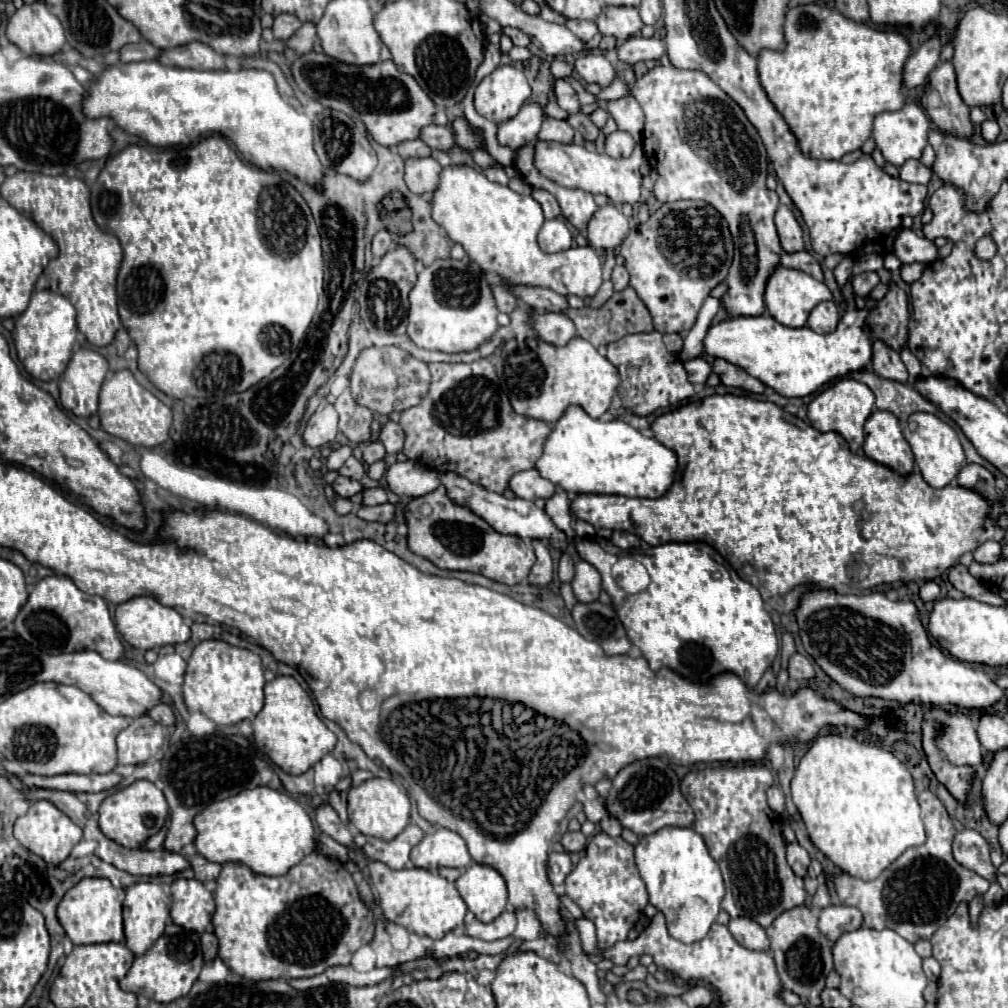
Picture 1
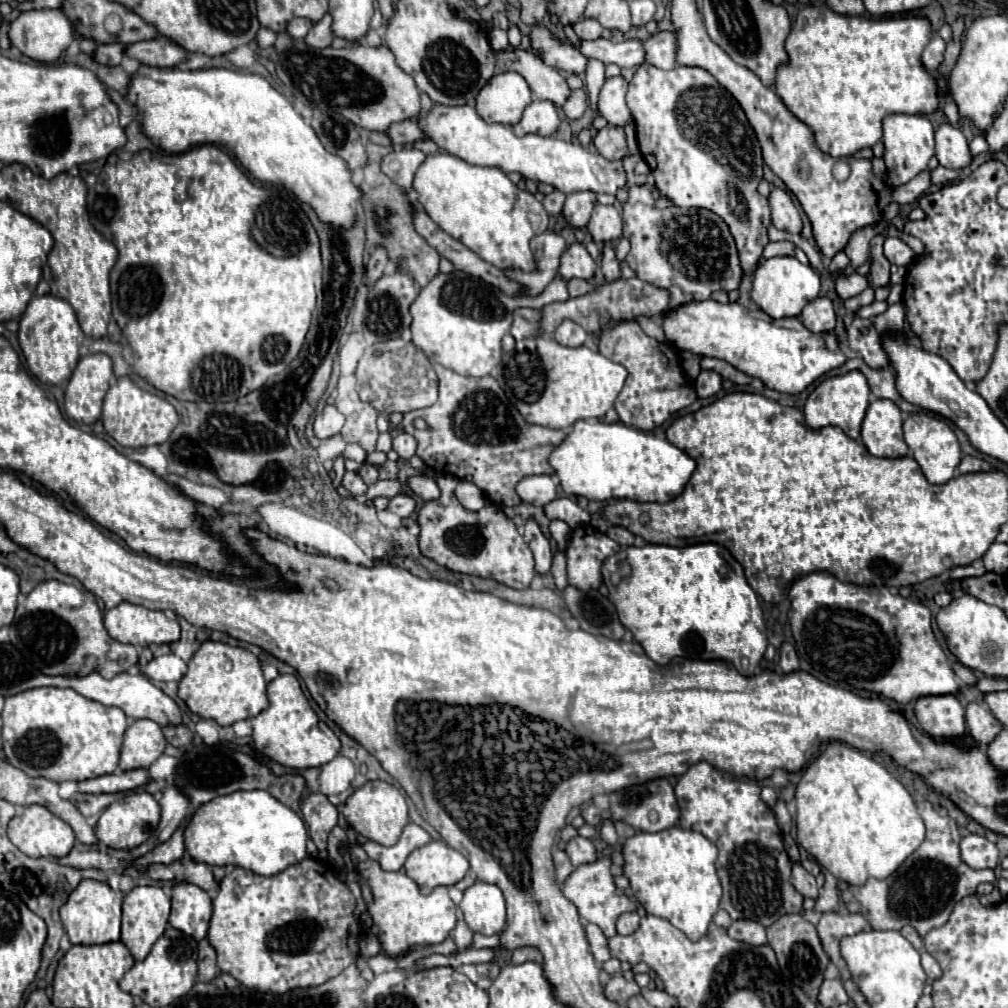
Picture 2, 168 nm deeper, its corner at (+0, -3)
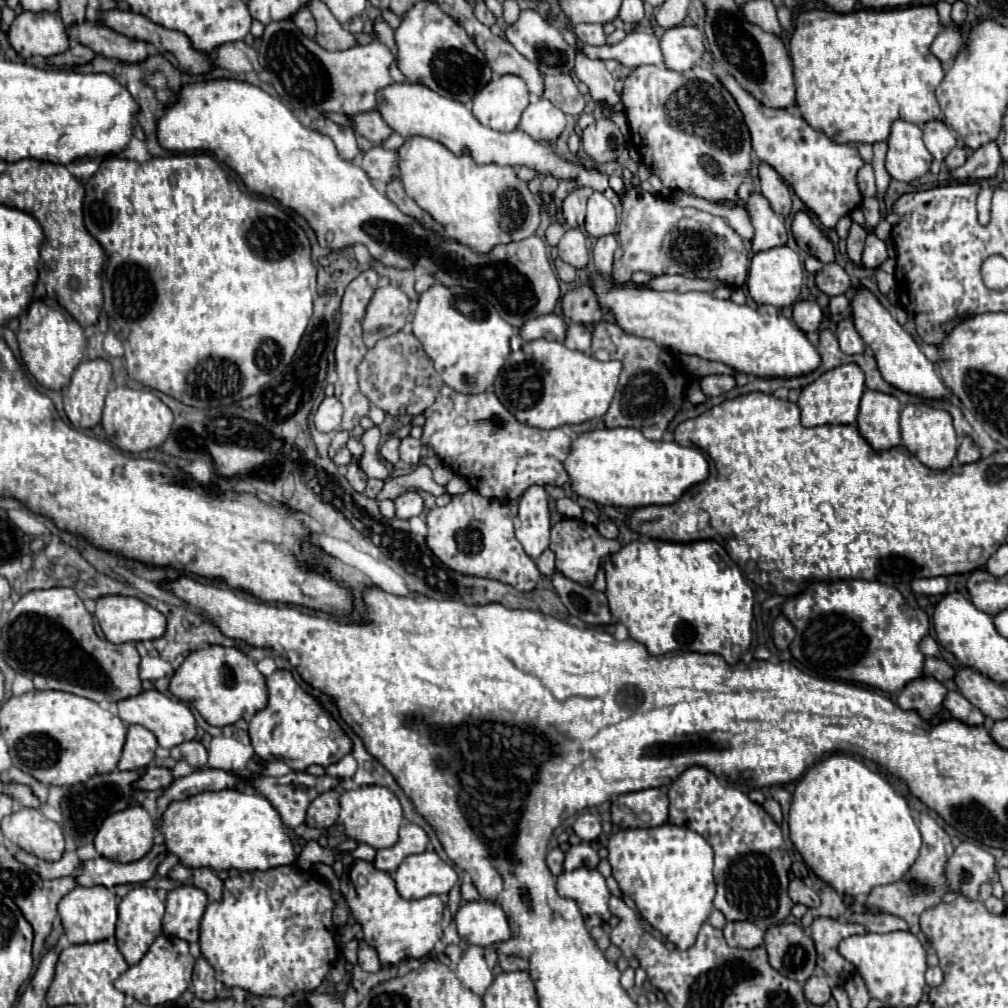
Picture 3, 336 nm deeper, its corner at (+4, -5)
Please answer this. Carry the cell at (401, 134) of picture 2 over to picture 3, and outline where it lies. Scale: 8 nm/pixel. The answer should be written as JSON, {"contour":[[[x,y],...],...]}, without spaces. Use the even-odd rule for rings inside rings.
{"contour":[[[370,111],[370,113],[362,113],[362,117],[352,117],[354,119],[354,129],[362,135],[362,137],[366,137],[366,139],[370,139],[372,143],[376,143],[376,145],[380,145],[382,141],[386,141],[394,131],[392,131],[392,127],[384,121],[384,117],[378,113],[378,111]]]}

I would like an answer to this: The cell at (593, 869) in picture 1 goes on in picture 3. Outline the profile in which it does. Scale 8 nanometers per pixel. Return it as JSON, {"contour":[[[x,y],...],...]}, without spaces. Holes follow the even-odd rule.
{"contour":[[[580,867],[574,871],[564,871],[558,877],[558,895],[576,901],[586,925],[598,923],[608,931],[608,921],[612,917],[608,911],[610,891],[598,869]]]}

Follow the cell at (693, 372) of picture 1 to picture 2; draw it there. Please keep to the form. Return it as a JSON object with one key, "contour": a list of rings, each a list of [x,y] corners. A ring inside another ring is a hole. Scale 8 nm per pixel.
{"contour":[[[702,371],[696,379],[696,393],[700,399],[712,397],[722,389],[722,377],[714,371]]]}

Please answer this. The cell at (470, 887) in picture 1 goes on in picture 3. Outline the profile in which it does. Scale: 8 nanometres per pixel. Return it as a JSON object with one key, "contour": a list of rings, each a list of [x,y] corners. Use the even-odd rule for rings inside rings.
{"contour":[[[466,901],[460,905],[456,917],[458,935],[468,945],[494,945],[510,939],[508,919],[504,909],[494,901]]]}

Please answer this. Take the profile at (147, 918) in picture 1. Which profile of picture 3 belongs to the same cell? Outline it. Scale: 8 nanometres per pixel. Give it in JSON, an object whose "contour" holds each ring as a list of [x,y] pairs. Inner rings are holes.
{"contour":[[[134,887],[128,891],[128,895],[118,905],[118,923],[116,923],[116,945],[122,951],[128,965],[138,963],[152,941],[162,933],[162,915],[164,915],[164,903],[158,899],[154,889],[148,887]]]}

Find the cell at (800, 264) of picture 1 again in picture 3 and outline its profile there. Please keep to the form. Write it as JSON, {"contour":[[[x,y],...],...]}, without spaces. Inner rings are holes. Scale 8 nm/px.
{"contour":[[[752,193],[752,197],[748,199],[748,213],[756,229],[756,235],[752,239],[754,253],[768,251],[772,247],[780,247],[788,243],[788,231],[784,225],[784,217],[776,215],[760,193]]]}

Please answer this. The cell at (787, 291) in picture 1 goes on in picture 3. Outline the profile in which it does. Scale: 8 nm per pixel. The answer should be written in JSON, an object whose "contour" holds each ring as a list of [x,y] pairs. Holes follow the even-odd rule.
{"contour":[[[788,245],[784,247],[774,247],[762,253],[756,253],[752,257],[750,269],[748,269],[748,293],[750,297],[760,305],[774,305],[778,309],[790,307],[800,299],[800,291],[804,285],[804,267],[800,263],[800,257],[794,249]]]}

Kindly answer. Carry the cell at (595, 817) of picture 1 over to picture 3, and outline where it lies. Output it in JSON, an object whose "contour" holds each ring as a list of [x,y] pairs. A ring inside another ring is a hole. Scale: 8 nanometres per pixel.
{"contour":[[[582,813],[582,815],[578,815],[578,819],[576,819],[576,823],[572,825],[572,829],[574,829],[574,833],[576,833],[580,839],[584,839],[584,841],[592,841],[592,839],[596,839],[596,837],[602,833],[600,819],[598,819],[596,815],[592,815],[592,813]]]}

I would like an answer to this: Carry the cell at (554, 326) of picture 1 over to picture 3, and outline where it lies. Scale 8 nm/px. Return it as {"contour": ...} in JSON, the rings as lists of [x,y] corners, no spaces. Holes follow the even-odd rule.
{"contour":[[[568,323],[566,337],[564,337],[564,345],[568,349],[576,349],[576,351],[588,353],[590,351],[590,341],[592,341],[592,333],[584,325]]]}

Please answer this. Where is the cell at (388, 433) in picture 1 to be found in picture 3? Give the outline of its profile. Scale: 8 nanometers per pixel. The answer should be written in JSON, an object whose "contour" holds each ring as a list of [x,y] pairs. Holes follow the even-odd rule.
{"contour":[[[404,437],[404,439],[400,441],[398,451],[400,451],[400,459],[402,459],[404,463],[416,467],[418,461],[420,461],[420,455],[422,455],[422,445],[420,445],[420,441],[414,439],[414,437]]]}

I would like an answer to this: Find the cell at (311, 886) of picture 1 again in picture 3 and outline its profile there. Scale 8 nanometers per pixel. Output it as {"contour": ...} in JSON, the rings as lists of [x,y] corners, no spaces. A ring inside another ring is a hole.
{"contour":[[[294,865],[274,867],[274,869],[268,869],[268,871],[236,871],[236,869],[232,869],[228,873],[228,879],[224,881],[222,901],[212,901],[206,907],[206,913],[202,917],[202,927],[200,927],[200,949],[202,949],[202,955],[214,967],[216,979],[222,981],[226,987],[242,987],[248,993],[258,995],[258,997],[282,997],[282,999],[286,999],[286,997],[290,997],[292,993],[298,993],[298,991],[314,991],[316,987],[320,987],[320,983],[326,979],[326,975],[330,973],[330,969],[334,967],[334,963],[338,959],[336,925],[332,921],[332,911],[334,911],[334,899],[332,899],[330,887],[326,883],[310,877],[308,873],[302,873]]]}

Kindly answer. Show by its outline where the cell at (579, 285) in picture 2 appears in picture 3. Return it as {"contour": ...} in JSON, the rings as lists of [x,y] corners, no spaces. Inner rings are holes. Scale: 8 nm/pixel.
{"contour":[[[556,259],[556,261],[554,261],[554,267],[556,267],[556,271],[558,271],[558,277],[560,277],[564,283],[572,283],[572,281],[574,281],[576,269],[574,269],[572,265],[566,265],[564,261]]]}

